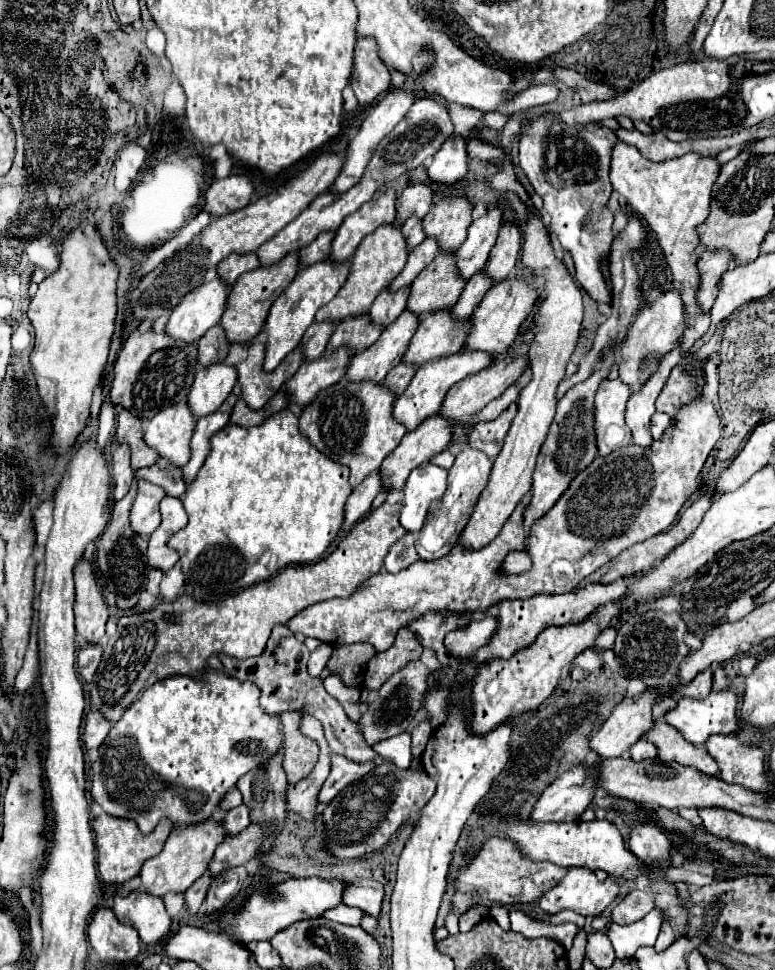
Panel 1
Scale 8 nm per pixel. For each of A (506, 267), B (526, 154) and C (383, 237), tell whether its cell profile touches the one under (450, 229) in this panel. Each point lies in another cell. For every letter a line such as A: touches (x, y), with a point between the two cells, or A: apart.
A: apart
B: apart
C: apart

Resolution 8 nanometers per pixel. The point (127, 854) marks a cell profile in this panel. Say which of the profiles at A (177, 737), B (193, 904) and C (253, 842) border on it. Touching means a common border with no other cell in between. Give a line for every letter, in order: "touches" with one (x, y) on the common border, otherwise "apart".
A: touches (137, 825)
B: apart
C: apart

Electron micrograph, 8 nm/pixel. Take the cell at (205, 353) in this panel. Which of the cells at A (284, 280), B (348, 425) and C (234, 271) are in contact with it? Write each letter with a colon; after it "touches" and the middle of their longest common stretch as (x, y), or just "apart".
A: touches (225, 334)
B: apart
C: apart

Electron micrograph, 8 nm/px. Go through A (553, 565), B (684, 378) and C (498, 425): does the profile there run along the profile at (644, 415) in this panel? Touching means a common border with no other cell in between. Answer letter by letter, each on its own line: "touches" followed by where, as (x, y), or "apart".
A: touches (642, 445)
B: touches (664, 383)
C: apart

